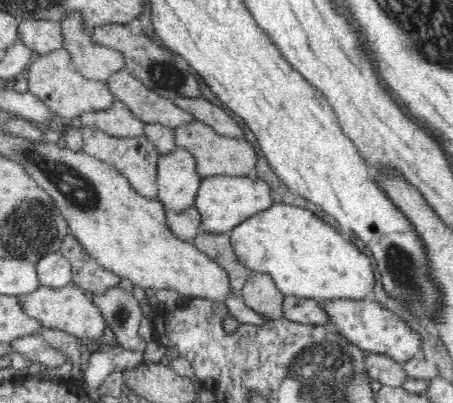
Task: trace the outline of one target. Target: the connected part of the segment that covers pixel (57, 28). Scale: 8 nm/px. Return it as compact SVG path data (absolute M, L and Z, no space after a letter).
M35 18L18 20L18 37L21 37L25 48L38 54L51 53L55 49L65 50L60 22Z

